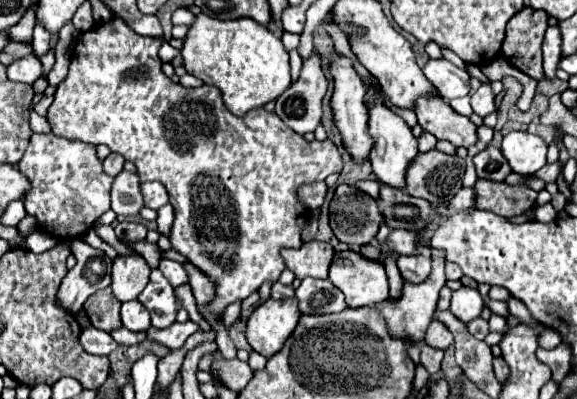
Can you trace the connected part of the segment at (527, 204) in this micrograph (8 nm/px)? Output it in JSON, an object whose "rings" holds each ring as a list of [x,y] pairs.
{"rings":[[[476,180],[474,206],[482,210],[494,210],[502,216],[520,216],[536,208],[536,192],[528,186],[510,186],[506,182]]]}

